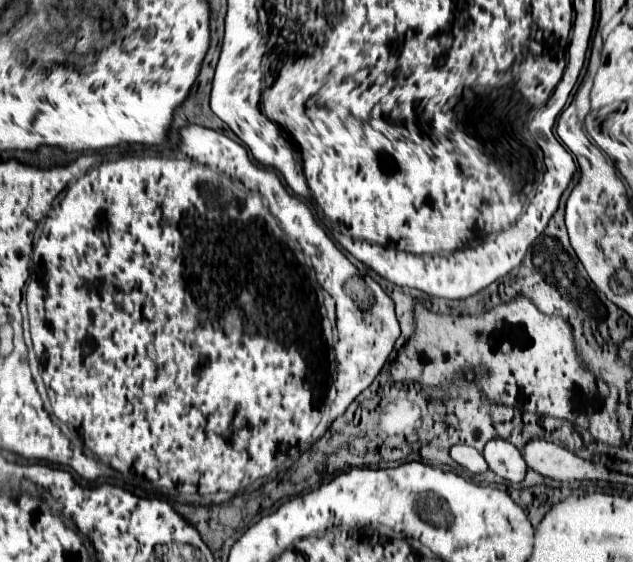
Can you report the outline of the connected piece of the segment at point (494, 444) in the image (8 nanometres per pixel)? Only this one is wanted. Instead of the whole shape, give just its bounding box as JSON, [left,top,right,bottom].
[484,438,528,482]

